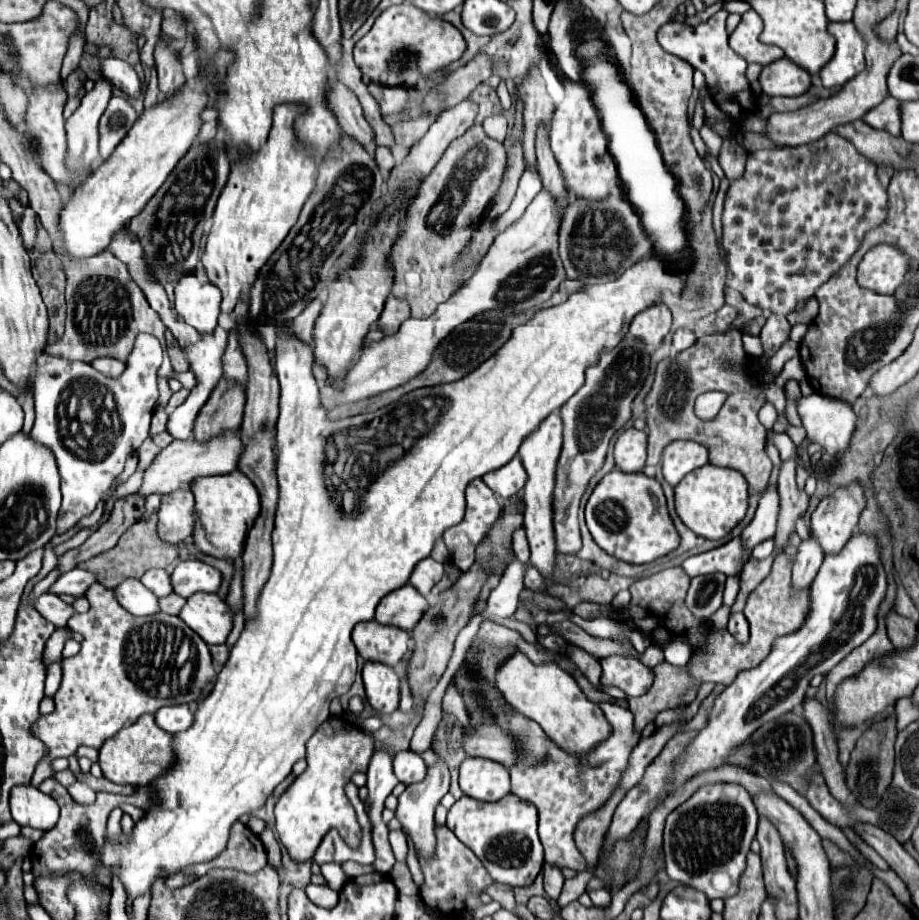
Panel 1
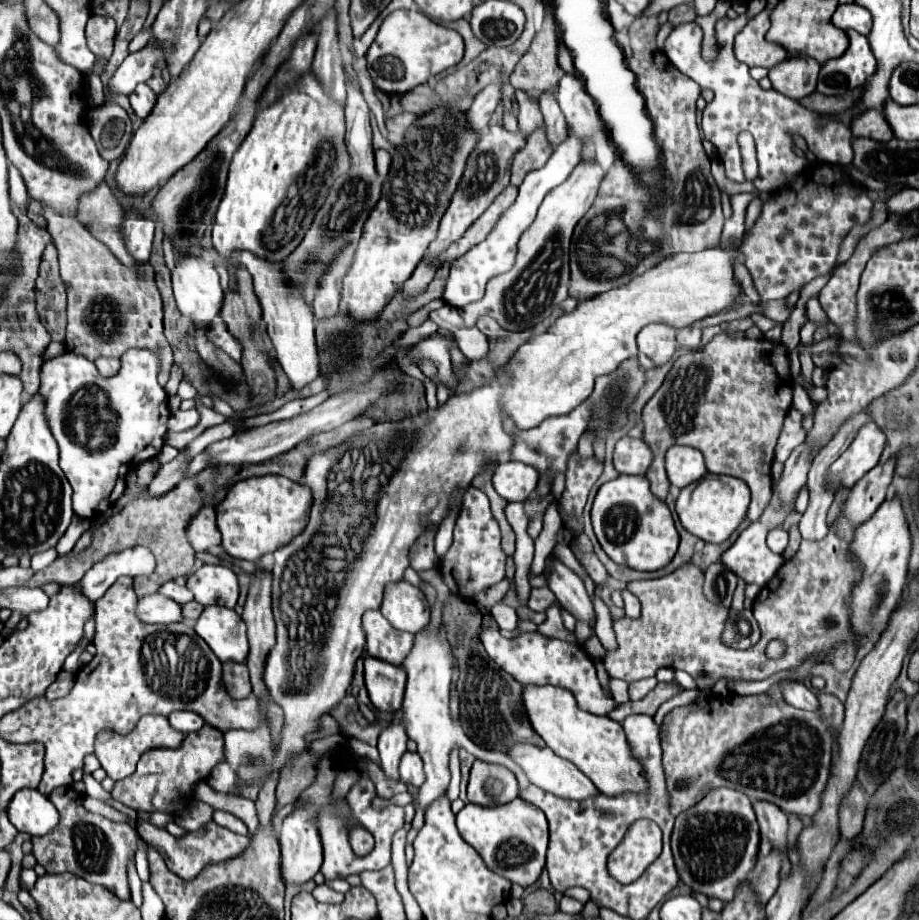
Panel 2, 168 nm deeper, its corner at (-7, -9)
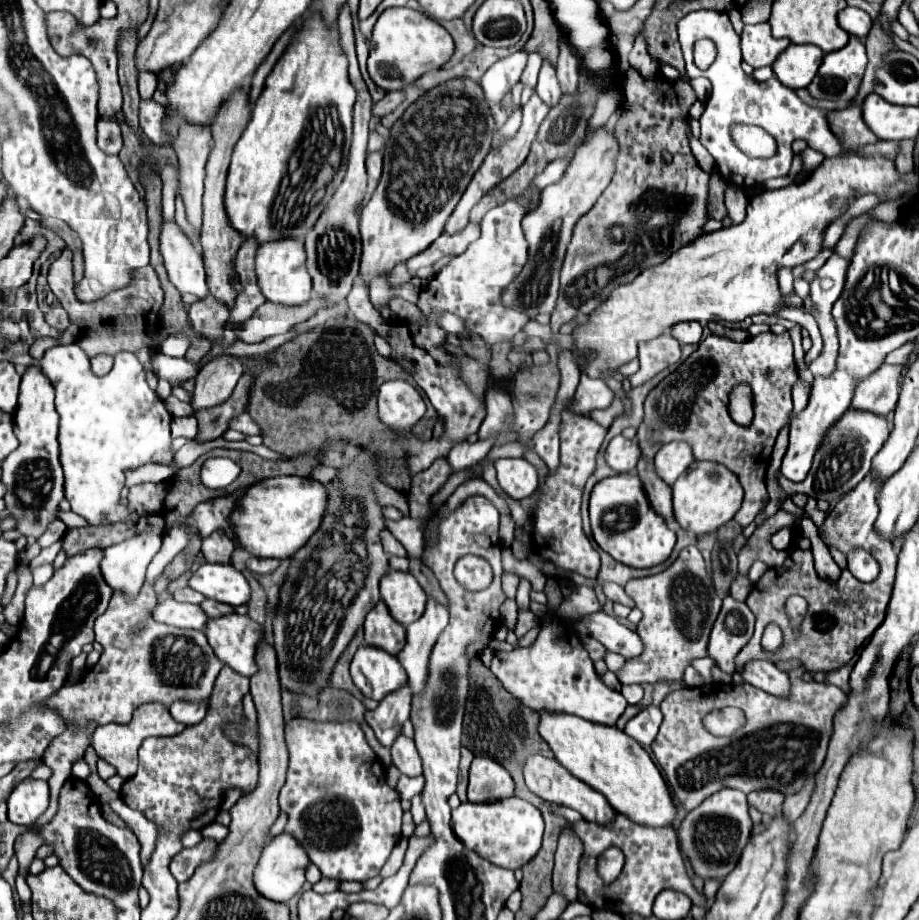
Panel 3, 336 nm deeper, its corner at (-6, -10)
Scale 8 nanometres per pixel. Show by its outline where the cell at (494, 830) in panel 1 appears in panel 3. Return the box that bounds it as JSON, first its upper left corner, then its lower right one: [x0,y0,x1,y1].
[452,796,544,870]

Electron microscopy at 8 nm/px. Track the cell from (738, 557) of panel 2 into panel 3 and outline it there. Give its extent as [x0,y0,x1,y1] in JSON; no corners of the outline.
[779,410,890,504]

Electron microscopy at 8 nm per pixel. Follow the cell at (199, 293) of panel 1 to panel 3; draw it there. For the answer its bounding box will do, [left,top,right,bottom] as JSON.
[160,222,208,298]

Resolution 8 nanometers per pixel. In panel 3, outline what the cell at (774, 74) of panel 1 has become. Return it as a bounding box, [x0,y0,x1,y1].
[772,44,824,88]

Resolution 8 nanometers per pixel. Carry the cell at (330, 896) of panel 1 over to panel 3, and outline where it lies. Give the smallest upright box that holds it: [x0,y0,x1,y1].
[312,878,340,894]

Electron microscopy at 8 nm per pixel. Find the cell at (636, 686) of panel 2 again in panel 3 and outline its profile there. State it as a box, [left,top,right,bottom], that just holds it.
[622,684,642,704]

